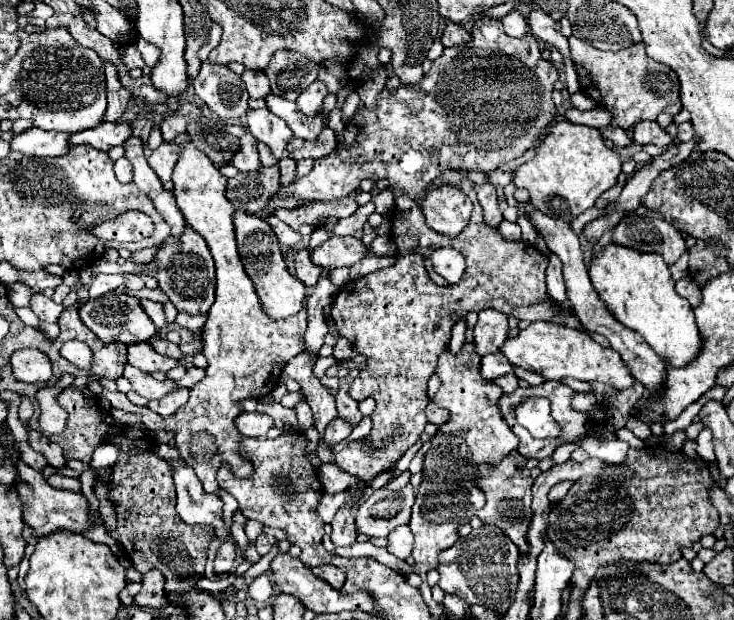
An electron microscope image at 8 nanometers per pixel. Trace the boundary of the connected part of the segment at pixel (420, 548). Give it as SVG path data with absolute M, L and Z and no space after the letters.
M465 343L457 355L441 353L437 375L441 379L441 389L435 395L435 403L449 411L449 419L439 427L439 433L431 439L431 447L423 461L423 481L417 489L417 501L413 505L409 527L415 535L413 559L415 573L425 575L427 569L437 567L437 553L451 547L459 535L459 527L469 523L473 511L485 505L485 497L477 487L475 479L469 475L479 471L481 465L497 467L511 451L517 449L519 439L505 425L497 401L501 397L501 387L479 375L481 357L473 351L473 343Z

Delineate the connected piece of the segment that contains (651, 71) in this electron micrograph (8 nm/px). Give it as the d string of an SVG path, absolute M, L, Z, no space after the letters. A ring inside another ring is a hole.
M569 37L569 45L571 59L579 73L581 91L595 103L605 105L609 111L613 111L613 125L629 129L637 121L657 119L657 115L663 111L669 115L677 115L681 111L677 74L669 66L649 59L641 43L635 43L621 51L601 51L577 37ZM591 85L599 89L599 93L591 93Z

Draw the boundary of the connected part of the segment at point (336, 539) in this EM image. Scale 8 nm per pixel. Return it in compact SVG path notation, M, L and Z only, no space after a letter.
M347 503L331 521L331 541L335 547L347 547L351 545L355 539L357 539L357 531L355 531L355 519L353 515L349 513L349 505Z

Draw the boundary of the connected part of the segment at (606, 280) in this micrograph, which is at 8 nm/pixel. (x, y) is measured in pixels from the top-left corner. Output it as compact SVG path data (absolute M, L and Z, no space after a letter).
M609 243L589 265L589 277L609 313L621 325L639 333L665 363L671 367L685 367L699 355L703 337L697 329L693 307L675 291L675 281L661 255Z

